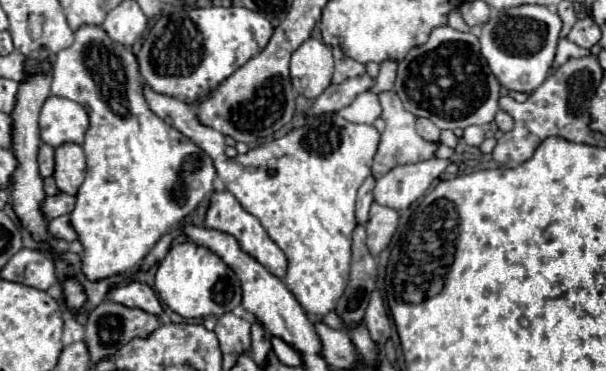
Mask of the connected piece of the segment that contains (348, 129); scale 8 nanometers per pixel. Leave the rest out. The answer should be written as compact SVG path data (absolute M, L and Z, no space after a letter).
M143 83L143 97L155 115L159 115L167 125L179 129L185 137L191 137L191 141L195 141L213 159L217 169L217 177L213 182L214 190L230 191L241 203L241 207L245 207L245 211L249 211L261 221L263 229L279 245L279 249L285 253L289 261L285 285L297 297L305 313L311 317L323 317L331 313L349 281L351 233L357 225L355 199L357 199L357 189L371 175L373 155L379 145L379 131L373 125L349 123L337 113L321 115L321 117L307 119L299 129L293 129L281 139L259 145L245 155L237 155L235 159L229 159L225 155L225 137L221 133L213 133L215 129L201 125L191 105L173 99L169 95L157 95L151 87L145 87L145 83Z

